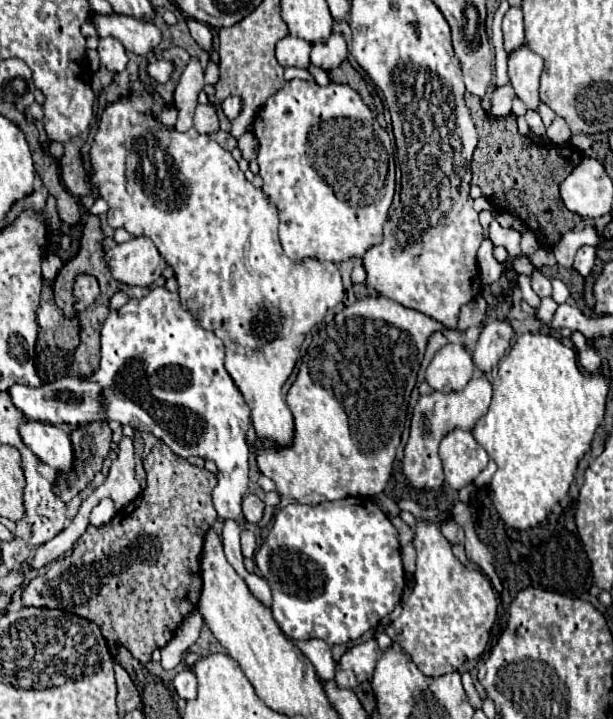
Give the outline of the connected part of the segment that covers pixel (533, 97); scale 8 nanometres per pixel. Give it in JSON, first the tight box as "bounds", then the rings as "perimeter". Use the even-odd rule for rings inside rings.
{"bounds":[508,44,542,108],"perimeter":[[[528,44],[520,46],[520,50],[512,50],[508,54],[508,76],[510,82],[516,90],[516,96],[528,106],[536,108],[540,98],[538,98],[538,84],[540,84],[540,74],[542,74],[542,58],[528,48]]]}

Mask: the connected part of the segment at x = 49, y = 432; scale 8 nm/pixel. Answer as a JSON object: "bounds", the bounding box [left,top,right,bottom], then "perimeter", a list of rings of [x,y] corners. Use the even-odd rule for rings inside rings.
{"bounds":[20,420,72,472],"perimeter":[[[32,420],[20,428],[20,436],[44,464],[58,472],[72,470],[72,442],[58,426]]]}

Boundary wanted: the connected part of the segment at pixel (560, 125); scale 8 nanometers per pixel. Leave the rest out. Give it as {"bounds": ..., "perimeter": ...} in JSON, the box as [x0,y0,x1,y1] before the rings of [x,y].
{"bounds":[548,116,572,144],"perimeter":[[[556,116],[554,122],[548,126],[548,140],[554,142],[554,144],[566,142],[566,140],[570,138],[570,134],[572,134],[572,132],[570,132],[568,124],[566,124],[564,118],[560,118],[560,116]]]}

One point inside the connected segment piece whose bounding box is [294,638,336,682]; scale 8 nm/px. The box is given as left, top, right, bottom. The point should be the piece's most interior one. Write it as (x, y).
(318, 653)

